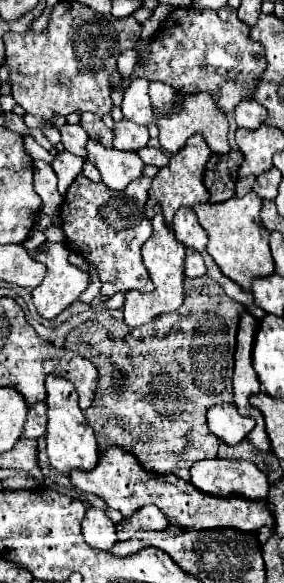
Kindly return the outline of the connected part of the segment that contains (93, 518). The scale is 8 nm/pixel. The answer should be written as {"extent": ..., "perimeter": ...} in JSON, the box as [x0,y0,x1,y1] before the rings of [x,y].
{"extent":[82,507,116,551],"perimeter":[[[88,507],[86,517],[82,521],[82,535],[84,541],[100,551],[110,551],[116,545],[116,529],[114,523],[106,517],[104,509]]]}

